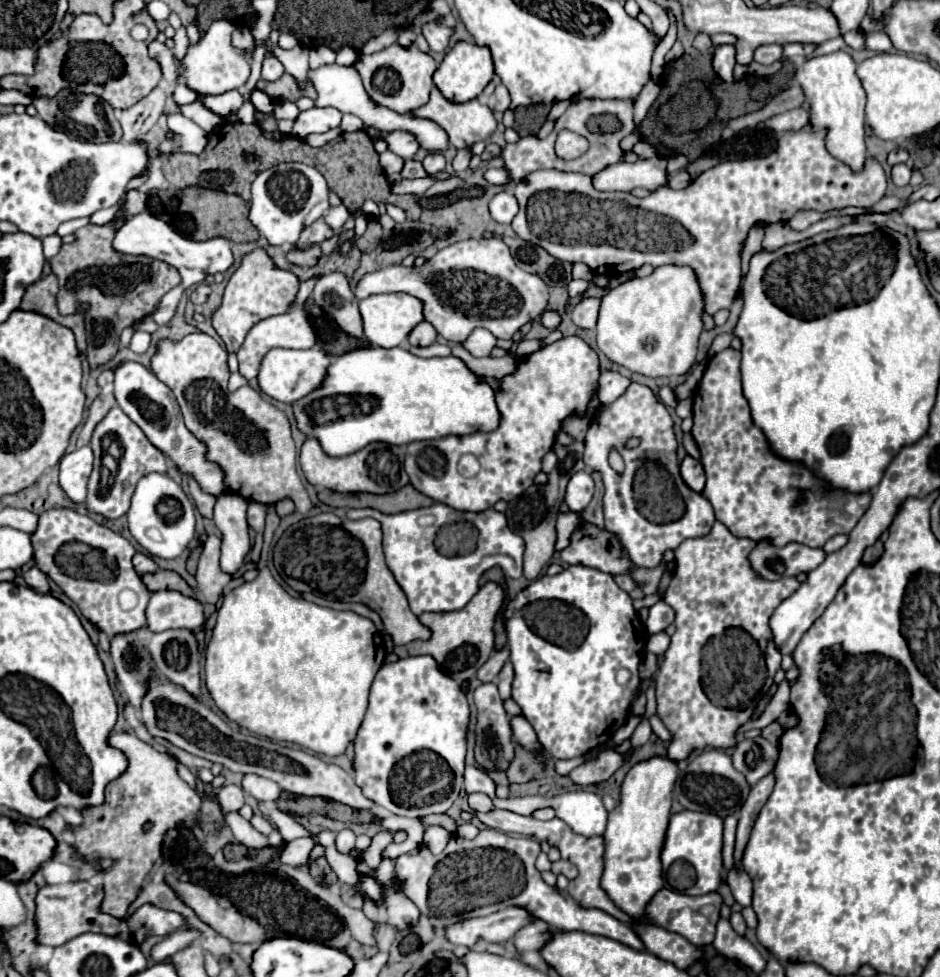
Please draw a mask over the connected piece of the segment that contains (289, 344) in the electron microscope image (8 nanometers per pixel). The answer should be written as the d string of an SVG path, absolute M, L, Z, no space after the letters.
M298 306L290 312L284 312L284 314L278 314L278 316L270 316L266 320L260 320L256 326L252 326L252 330L246 334L244 338L244 344L242 348L238 350L238 362L240 362L240 368L238 372L246 378L246 380L252 380L256 378L258 374L258 366L262 362L262 356L270 350L270 348L294 348L294 350L304 350L304 348L312 348L316 344L316 336L314 336L314 330L308 322L308 314L304 310L304 306Z

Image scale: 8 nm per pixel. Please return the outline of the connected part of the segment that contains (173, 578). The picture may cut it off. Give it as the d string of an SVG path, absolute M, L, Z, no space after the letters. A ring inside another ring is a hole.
M158 570L154 574L142 574L142 582L146 584L146 588L150 592L176 590L176 592L180 592L184 596L190 596L190 598L196 596L196 592L176 572L170 572L170 570Z

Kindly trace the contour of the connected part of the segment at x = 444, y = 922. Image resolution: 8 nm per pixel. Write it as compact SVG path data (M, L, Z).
M486 828L474 840L452 836L442 854L432 854L424 844L420 844L416 850L402 854L396 860L396 872L402 892L418 906L424 916L428 916L436 930L446 930L464 918L488 916L510 906L520 906L528 910L532 918L550 924L556 932L580 930L586 934L600 934L634 950L644 950L642 940L628 924L604 914L602 910L582 908L568 894L564 896L556 888L548 886L534 866L538 854L540 844L536 840L512 838L504 832Z

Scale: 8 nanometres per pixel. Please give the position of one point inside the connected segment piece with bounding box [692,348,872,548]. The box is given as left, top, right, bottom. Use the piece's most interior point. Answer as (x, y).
(781, 502)

